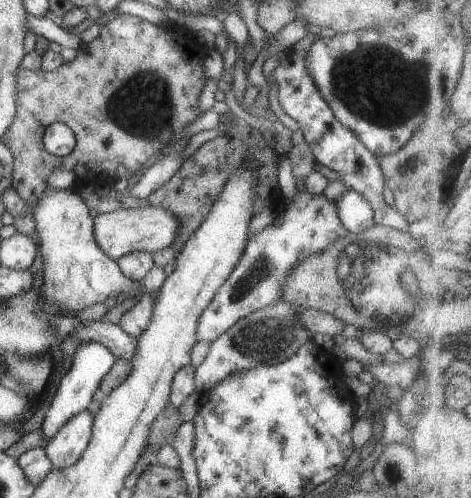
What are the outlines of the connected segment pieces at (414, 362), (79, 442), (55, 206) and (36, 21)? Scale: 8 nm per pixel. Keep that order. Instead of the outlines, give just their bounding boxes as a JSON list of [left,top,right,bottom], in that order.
[[363,356,420,390],[44,408,92,469],[31,188,147,314],[26,14,81,50]]

